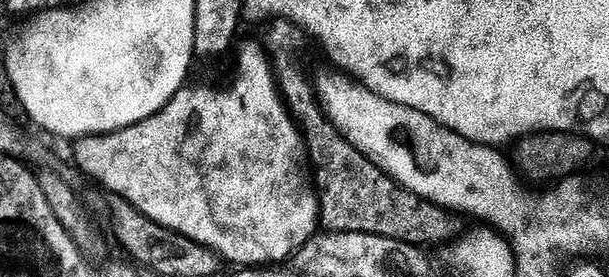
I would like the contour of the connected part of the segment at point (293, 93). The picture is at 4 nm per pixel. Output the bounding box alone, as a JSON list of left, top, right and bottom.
[277,59,460,245]

